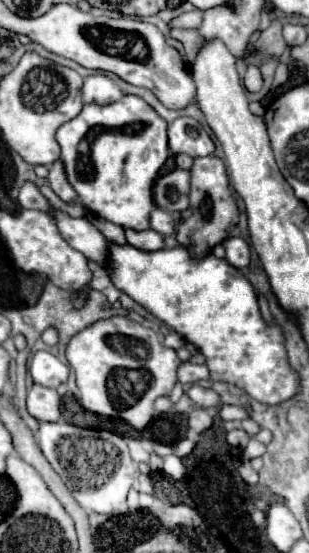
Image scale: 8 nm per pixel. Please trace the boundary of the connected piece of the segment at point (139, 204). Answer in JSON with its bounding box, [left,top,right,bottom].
[57,94,169,230]

